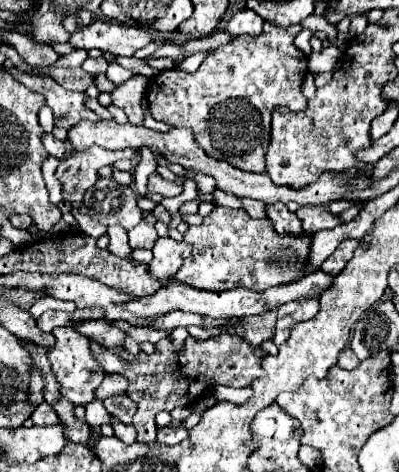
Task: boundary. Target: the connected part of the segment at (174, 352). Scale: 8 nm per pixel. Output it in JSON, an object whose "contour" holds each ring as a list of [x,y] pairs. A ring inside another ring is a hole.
{"contour":[[[219,333],[205,341],[197,341],[189,337],[183,347],[175,347],[169,337],[155,343],[155,353],[139,353],[131,355],[123,345],[115,347],[113,351],[89,339],[89,347],[93,357],[101,363],[105,373],[119,373],[129,381],[127,395],[137,403],[137,413],[133,415],[133,427],[137,429],[137,441],[153,443],[157,439],[157,425],[155,415],[157,411],[171,411],[175,407],[189,405],[189,391],[211,391],[215,385],[229,385],[229,387],[245,387],[251,383],[255,375],[259,375],[259,359],[265,351],[257,345],[249,345],[235,333]],[[129,361],[129,367],[123,365]]]}

